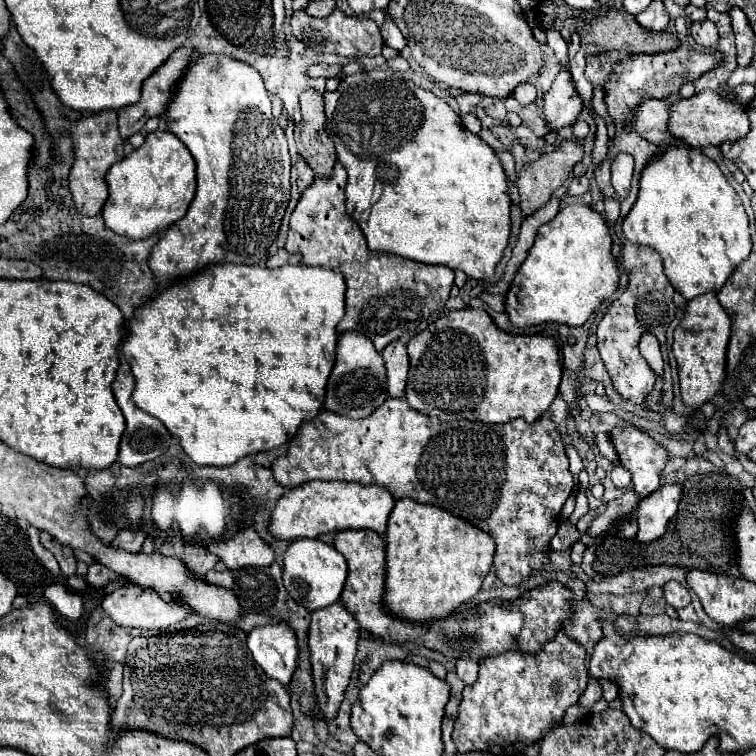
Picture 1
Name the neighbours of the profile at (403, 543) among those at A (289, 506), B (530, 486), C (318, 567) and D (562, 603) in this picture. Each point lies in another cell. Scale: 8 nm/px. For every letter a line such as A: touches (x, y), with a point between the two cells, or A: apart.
A: touches (388, 517)
B: touches (457, 516)
C: apart
D: touches (385, 591)

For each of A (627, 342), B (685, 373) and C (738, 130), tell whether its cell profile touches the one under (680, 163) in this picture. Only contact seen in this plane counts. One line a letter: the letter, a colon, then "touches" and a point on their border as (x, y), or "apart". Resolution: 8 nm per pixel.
A: touches (660, 259)
B: touches (702, 294)
C: touches (689, 145)

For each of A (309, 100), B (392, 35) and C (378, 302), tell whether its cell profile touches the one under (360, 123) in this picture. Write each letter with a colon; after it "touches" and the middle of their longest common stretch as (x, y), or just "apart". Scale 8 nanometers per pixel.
A: touches (326, 129)
B: apart
C: touches (364, 232)

